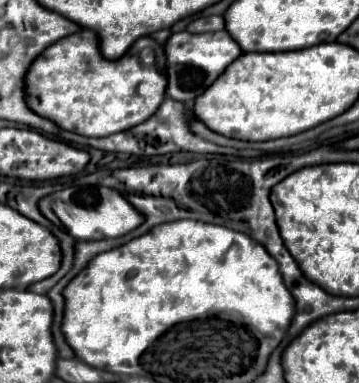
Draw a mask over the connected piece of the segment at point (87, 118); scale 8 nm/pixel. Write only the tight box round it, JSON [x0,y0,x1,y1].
[27,29,167,137]

